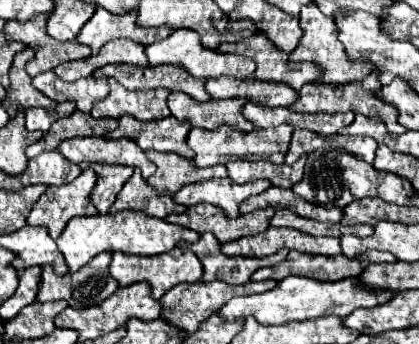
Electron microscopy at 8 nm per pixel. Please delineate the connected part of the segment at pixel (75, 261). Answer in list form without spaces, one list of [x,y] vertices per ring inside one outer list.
[[[119,211],[119,213],[107,213],[107,215],[91,215],[91,217],[73,217],[61,237],[57,239],[57,247],[65,257],[65,263],[69,267],[69,273],[75,273],[85,263],[89,263],[95,255],[103,251],[121,251],[121,253],[135,253],[139,257],[153,257],[159,253],[171,251],[177,241],[197,241],[195,231],[185,229],[181,225],[167,223],[163,219],[147,217],[137,211]]]

